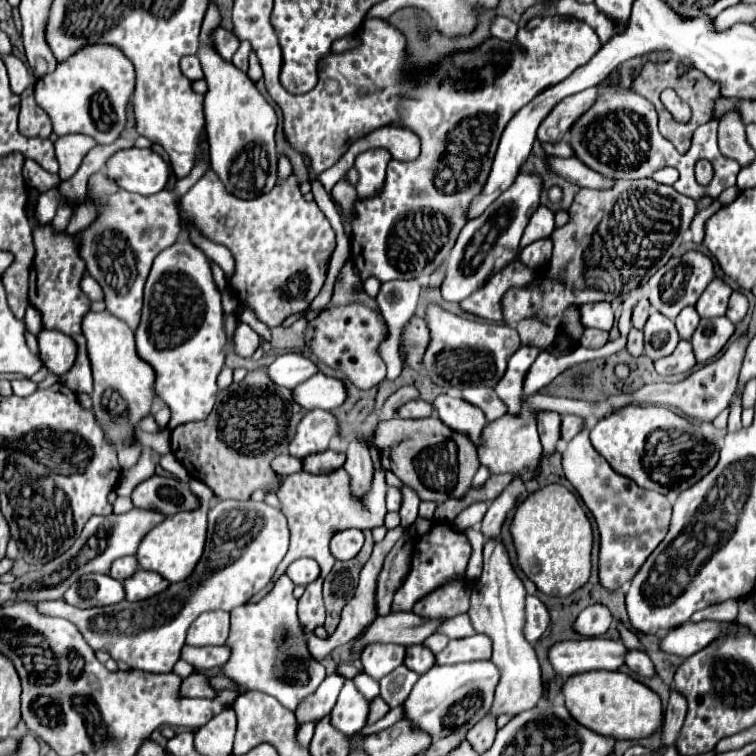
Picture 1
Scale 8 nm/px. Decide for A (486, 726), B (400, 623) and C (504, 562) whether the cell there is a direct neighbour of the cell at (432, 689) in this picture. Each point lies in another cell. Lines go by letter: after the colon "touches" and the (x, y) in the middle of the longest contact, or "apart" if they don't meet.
A: touches (477, 722)
B: apart
C: touches (498, 680)

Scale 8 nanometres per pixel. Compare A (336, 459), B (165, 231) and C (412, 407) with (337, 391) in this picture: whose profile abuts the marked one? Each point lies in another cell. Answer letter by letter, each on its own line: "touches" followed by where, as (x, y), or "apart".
A: apart
B: apart
C: apart

